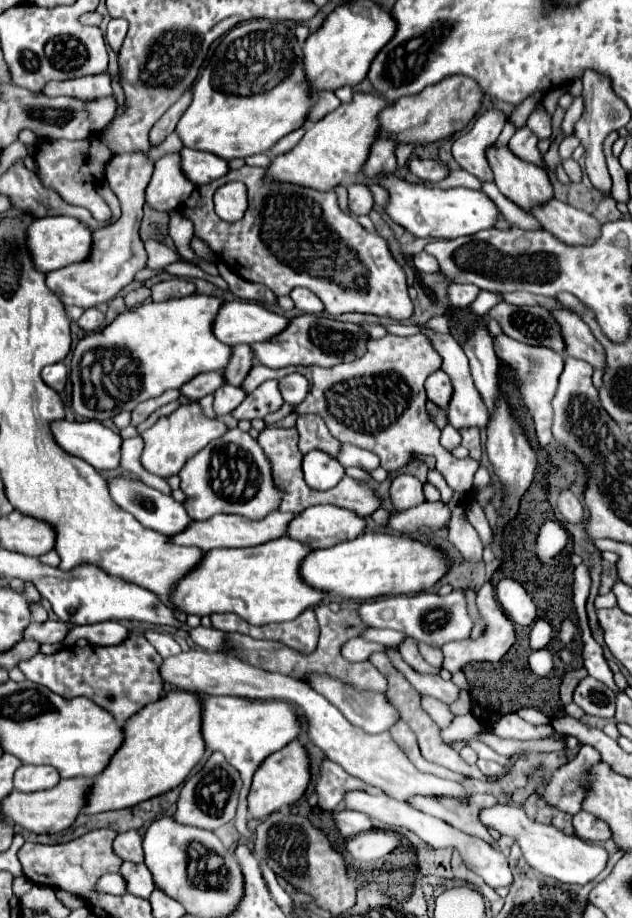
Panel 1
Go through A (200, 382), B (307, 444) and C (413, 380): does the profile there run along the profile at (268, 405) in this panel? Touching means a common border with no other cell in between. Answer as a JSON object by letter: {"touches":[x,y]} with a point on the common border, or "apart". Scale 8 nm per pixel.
{"A":"apart","B":"apart","C":{"touches":[254,388]}}

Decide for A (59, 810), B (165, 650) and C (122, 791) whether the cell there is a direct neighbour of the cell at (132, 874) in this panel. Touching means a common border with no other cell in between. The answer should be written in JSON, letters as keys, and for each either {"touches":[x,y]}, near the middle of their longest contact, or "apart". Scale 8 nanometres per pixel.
{"A":"apart","B":"apart","C":"apart"}

